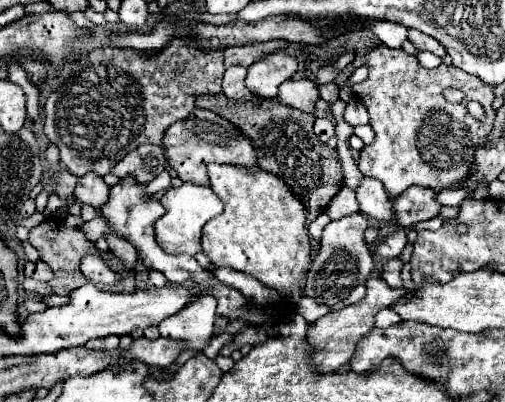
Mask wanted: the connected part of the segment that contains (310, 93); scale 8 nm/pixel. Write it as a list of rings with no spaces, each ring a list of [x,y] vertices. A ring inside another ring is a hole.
[[[287,80],[275,98],[281,104],[299,108],[303,112],[313,112],[315,102],[319,100],[319,88],[313,80]]]

